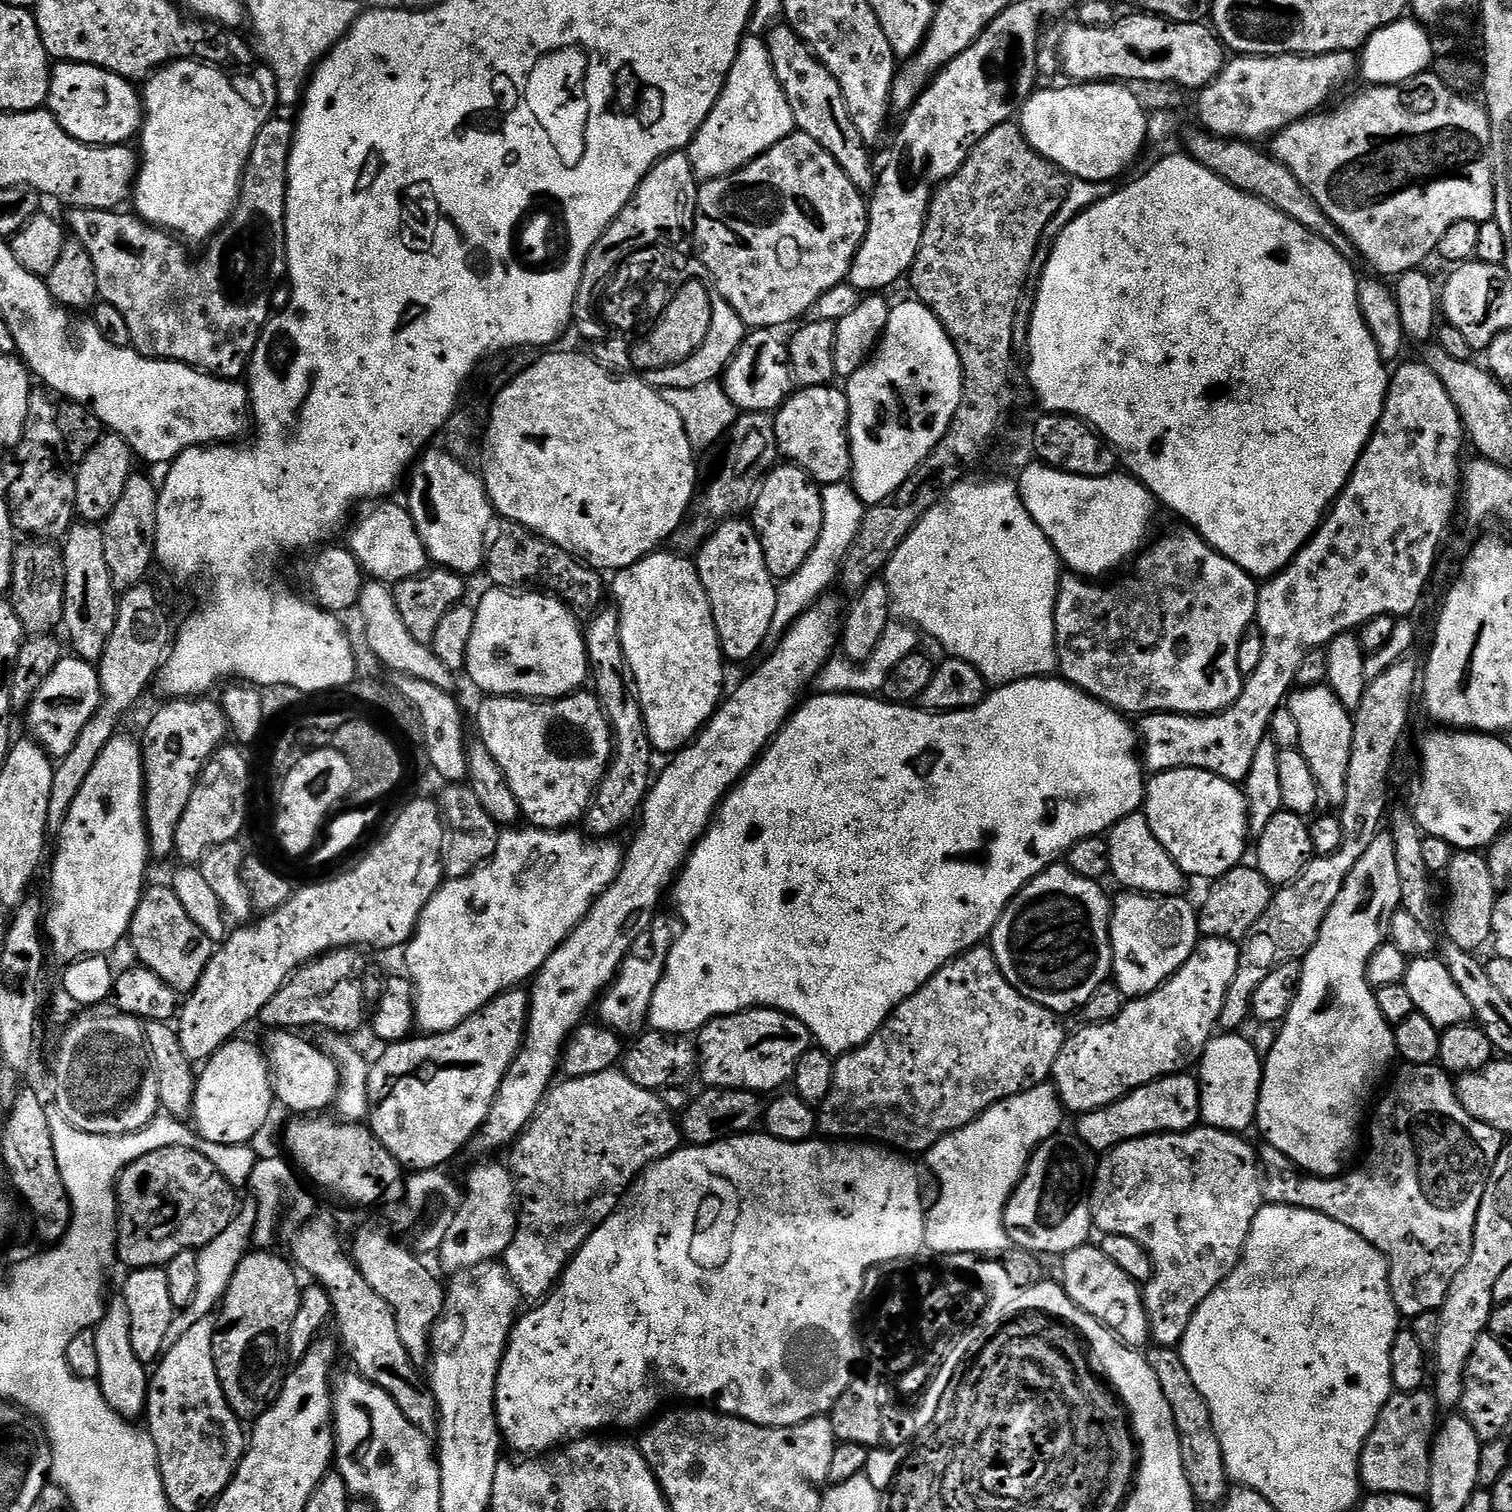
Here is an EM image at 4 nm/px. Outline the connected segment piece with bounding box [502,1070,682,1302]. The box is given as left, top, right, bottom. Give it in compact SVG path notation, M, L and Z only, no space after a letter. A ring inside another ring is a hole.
M623 1070L590 1074L573 1080L564 1078L549 1088L536 1117L520 1133L511 1149L510 1168L518 1181L520 1193L516 1233L503 1254L502 1263L521 1297L525 1301L536 1302L547 1296L559 1284L568 1261L587 1242L590 1234L594 1234L594 1230L621 1207L644 1169L657 1160L663 1160L681 1144L682 1133L674 1113L663 1104L657 1093L634 1086Z

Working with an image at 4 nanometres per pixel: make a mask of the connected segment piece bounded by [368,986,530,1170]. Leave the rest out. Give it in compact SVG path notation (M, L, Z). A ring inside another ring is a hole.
M523 987L509 988L454 1030L420 1034L415 1038L389 1043L376 1064L374 1060L368 1069L368 1098L372 1103L370 1127L401 1164L414 1168L412 1170L439 1169L447 1165L447 1160L454 1159L467 1144L469 1147L473 1143L494 1106L508 1067L524 1047L529 1003L529 993Z

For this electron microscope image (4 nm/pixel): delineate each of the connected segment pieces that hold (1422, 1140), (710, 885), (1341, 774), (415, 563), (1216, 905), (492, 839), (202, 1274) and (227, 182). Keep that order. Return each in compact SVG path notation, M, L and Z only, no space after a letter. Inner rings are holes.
M1404 1064L1401 1069L1392 1089L1384 1097L1379 1097L1381 1100L1376 1113L1373 1116L1371 1113L1372 1141L1368 1144L1368 1153L1360 1168L1325 1178L1301 1172L1295 1162L1286 1158L1286 1154L1282 1154L1282 1150L1273 1144L1261 1143L1258 1155L1263 1203L1326 1214L1326 1218L1334 1218L1334 1222L1342 1222L1342 1226L1350 1226L1354 1234L1366 1238L1370 1246L1384 1255L1388 1264L1388 1285L1397 1313L1411 1318L1443 1308L1458 1270L1462 1270L1470 1258L1484 1181L1504 1148L1506 1136L1464 1109L1456 1097L1449 1073L1443 1068L1436 1064Z
M1031 676L1031 677L1030 677L1030 679L1029 679L1029 680L1016 680L1016 681L1015 681L1015 682L1014 682L1014 683L1013 683L1013 684L1001 684L1001 685L999 685L999 687L997 687L997 688L996 688L996 689L995 689L995 690L992 690L992 691L989 691L989 692L988 692L988 693L987 693L987 695L985 695L985 698L984 698L984 700L983 700L983 702L981 702L981 703L980 703L980 704L979 704L979 705L978 705L978 706L974 706L974 707L973 707L973 708L961 708L961 709L960 709L960 711L959 711L959 712L945 712L945 713L943 713L943 712L925 712L925 711L924 711L924 709L923 709L923 708L921 708L921 707L919 707L919 706L909 706L909 705L907 705L907 704L894 704L894 703L891 703L891 702L889 702L889 701L887 701L887 700L885 700L885 699L883 699L883 698L873 698L873 697L872 697L872 696L871 696L871 695L868 695L868 694L815 694L815 695L816 695L816 696L812 696L812 695L809 695L809 696L808 696L808 697L807 697L807 699L805 699L805 700L804 700L804 701L803 701L803 703L801 703L801 704L800 704L800 705L799 705L799 707L797 707L797 709L796 709L796 711L795 711L795 712L793 712L793 713L792 713L792 715L791 715L791 716L789 716L789 717L788 717L788 720L787 720L787 722L785 722L785 724L784 724L784 726L783 726L783 728L781 728L781 730L780 730L780 732L779 732L779 733L778 733L778 734L777 734L777 736L775 736L775 737L774 737L774 738L773 738L773 739L772 739L772 742L771 742L771 744L769 744L769 745L768 745L768 747L767 747L767 748L765 748L765 750L764 750L764 752L763 752L763 754L761 754L761 756L760 756L760 758L759 758L759 760L757 760L757 761L756 761L756 763L755 763L755 764L753 764L753 765L752 765L752 767L751 767L751 768L749 768L749 769L748 769L748 771L747 771L747 772L745 772L745 774L744 774L744 779L743 779L743 780L741 780L741 781L740 781L740 783L739 783L739 784L737 784L737 785L736 785L736 787L735 787L735 788L733 788L733 789L732 789L732 791L731 791L731 792L729 792L729 793L728 793L728 795L727 795L727 796L725 796L725 797L724 797L724 800L723 800L723 802L721 802L721 804L720 804L720 806L719 806L719 809L718 809L718 811L717 811L717 813L716 813L716 815L715 815L715 817L714 817L714 819L713 819L713 821L712 821L712 823L711 823L711 824L709 824L709 826L708 826L708 830L707 830L707 832L705 832L705 833L704 833L704 837L703 837L703 838L702 838L702 839L701 839L701 840L700 840L700 841L698 841L698 842L697 842L697 843L696 843L696 847L695 847L695 848L693 848L693 850L692 850L692 852L691 852L691 854L689 854L689 855L688 855L688 861L686 861L686 862L685 862L685 863L684 863L684 867L683 867L683 868L681 868L681 869L680 869L680 874L679 874L679 876L677 876L677 877L676 877L676 879L675 879L675 881L674 881L674 892L675 892L675 888L676 888L676 912L677 912L677 914L678 914L678 915L680 915L680 920L681 920L681 922L682 922L682 923L684 923L684 929L682 929L682 930L681 930L681 932L680 932L680 929L679 929L679 932L678 932L678 935L677 935L677 936L676 936L676 937L675 937L675 939L673 939L673 941L672 941L672 948L671 948L671 950L670 950L670 951L669 951L669 952L668 952L668 964L667 964L667 965L666 965L666 967L665 967L665 968L664 968L664 973L663 973L663 974L662 974L662 978L661 978L661 979L660 979L660 981L659 981L659 982L658 982L658 986L657 986L657 987L656 987L656 999L655 999L655 1001L654 1001L654 1028L655 1028L655 1031L657 1031L657 1032L674 1032L674 1033L677 1033L677 1034L696 1034L696 1033L699 1033L699 1031L700 1031L700 1029L701 1029L701 1028L703 1028L703 1027L704 1027L704 1025L706 1025L706 1024L709 1024L709 1022L711 1022L711 1020L712 1020L712 1017L713 1017L713 1016L729 1016L729 1014L730 1014L730 1013L732 1013L732 1012L743 1012L743 1011L744 1011L744 1009L745 1009L745 1008L755 1008L755 1007L758 1007L758 1008L779 1008L779 1009L780 1009L780 1011L781 1011L781 1012L785 1012L785 1013L786 1013L786 1014L790 1014L790 1015L791 1015L791 1016L793 1016L793 1017L794 1017L794 1018L798 1018L798 1019L799 1019L799 1020L801 1020L801 1022L802 1022L802 1023L804 1023L804 1025L805 1025L805 1026L807 1026L807 1027L808 1027L808 1029L809 1029L809 1030L810 1030L810 1034L811 1034L811 1035L812 1035L812 1038L813 1038L813 1041L815 1041L815 1043L816 1043L816 1044L817 1044L817 1045L819 1045L819 1047L821 1047L821 1048L823 1048L823 1049L824 1049L824 1051L825 1051L825 1052L827 1052L827 1053L829 1053L829 1054L831 1054L831 1055L832 1055L832 1056L833 1056L833 1057L836 1057L836 1058L839 1058L839 1057L841 1057L841 1056L843 1056L843 1055L844 1055L844 1053L846 1053L846 1052L852 1052L852 1051L853 1051L853 1050L855 1050L855 1049L856 1049L856 1048L861 1048L861 1046L863 1046L863 1045L864 1045L864 1043L865 1043L865 1042L866 1042L866 1041L867 1041L867 1040L869 1040L869 1038L870 1038L870 1037L871 1037L871 1036L873 1036L873 1035L874 1035L874 1034L875 1034L875 1032L876 1032L876 1031L878 1031L878 1029L879 1029L879 1028L881 1028L881 1026L883 1026L883 1025L884 1025L884 1023L886 1023L886 1022L887 1022L887 1020L888 1020L888 1016L889 1016L889 1015L890 1015L890 1014L891 1014L891 1012L893 1012L893 1010L895 1010L895 1008L896 1008L896 1007L897 1007L897 1006L898 1006L898 1005L900 1005L900 1003L902 1003L902 1002L903 1002L903 1001L904 1001L904 1000L905 1000L905 999L906 999L906 998L910 998L910 997L911 997L911 996L912 996L912 995L913 995L913 994L914 994L914 993L915 993L915 992L916 992L916 991L918 991L918 990L919 990L919 989L920 989L920 987L922 987L922 985L923 985L923 984L925 984L925 983L926 983L926 981L927 981L927 980L929 980L929 978L930 978L930 977L932 977L932 976L933 976L933 974L934 974L934 973L936 973L936 971L938 971L938 969L940 969L940 967L941 967L941 966L942 966L942 965L943 965L943 964L946 964L946 963L948 963L948 961L950 961L950 960L952 960L952 959L954 959L954 957L956 957L956 956L960 956L960 955L961 955L961 954L963 954L963 952L966 952L966 951L968 951L968 949L969 949L969 948L975 948L975 947L977 947L977 945L979 945L979 944L980 944L980 943L981 943L981 942L984 942L984 941L987 941L987 940L988 940L988 939L989 939L989 937L991 937L991 934L992 934L992 928L993 928L993 927L994 927L994 926L995 926L995 925L996 925L996 924L997 924L997 922L999 922L999 921L1000 921L1000 916L1001 916L1001 915L1002 915L1002 913L1004 913L1004 907L1006 907L1006 906L1007 906L1007 905L1008 905L1008 904L1009 904L1009 902L1011 902L1011 901L1012 901L1012 900L1013 900L1013 898L1014 898L1014 897L1015 897L1015 896L1016 896L1016 895L1017 895L1017 894L1019 894L1019 892L1021 892L1021 891L1022 891L1022 890L1023 890L1023 889L1024 889L1024 888L1025 888L1025 886L1027 886L1027 885L1028 885L1028 883L1030 883L1030 881L1031 881L1031 880L1032 880L1032 879L1034 879L1034 878L1035 878L1035 876L1037 876L1037 874L1039 874L1039 872L1045 872L1045 870L1046 870L1046 869L1048 869L1048 868L1050 868L1050 867L1052 867L1052 865L1053 865L1053 864L1055 864L1055 863L1057 863L1057 861L1059 861L1059 860L1060 860L1060 859L1061 859L1061 857L1063 857L1063 856L1064 856L1064 855L1065 855L1065 854L1067 854L1067 853L1068 853L1068 851L1069 851L1069 850L1070 850L1070 849L1071 849L1071 848L1072 848L1072 847L1074 847L1074 846L1075 846L1075 844L1077 844L1077 843L1078 843L1078 842L1082 842L1082 838L1090 838L1090 837L1091 837L1091 836L1104 836L1104 835L1105 835L1105 833L1107 833L1107 832L1108 832L1108 831L1109 831L1109 830L1110 830L1110 829L1111 829L1111 828L1113 828L1113 827L1114 827L1114 825L1115 825L1115 824L1116 824L1116 823L1118 823L1118 822L1119 822L1119 821L1120 821L1120 820L1121 820L1121 819L1122 819L1122 818L1126 818L1126 817L1127 817L1127 816L1129 816L1129 815L1130 815L1130 814L1134 814L1134 813L1135 813L1135 812L1138 812L1138 811L1141 811L1141 808L1142 808L1142 805L1143 805L1143 802L1144 802L1144 798L1145 798L1145 795L1146 795L1146 772L1145 772L1145 769L1144 769L1144 768L1143 768L1143 767L1142 767L1142 760L1141 760L1141 757L1140 757L1140 756L1139 756L1139 755L1138 755L1138 732L1137 732L1137 729L1136 729L1136 728L1135 728L1135 727L1133 727L1133 725L1132 725L1132 728L1131 728L1131 726L1130 726L1130 725L1128 725L1128 724L1127 724L1127 722L1126 722L1126 721L1124 721L1124 720L1127 720L1127 719L1125 719L1125 717L1124 717L1124 716L1123 716L1123 715L1121 715L1121 713L1119 713L1119 712L1117 712L1117 711L1116 711L1116 709L1115 709L1115 708L1112 708L1112 707L1110 707L1110 706L1109 706L1109 704L1103 704L1103 703L1102 703L1102 701L1101 701L1101 700L1095 700L1095 698L1093 698L1093 697L1092 697L1092 696L1091 696L1091 695L1090 695L1090 694L1086 694L1086 693L1085 693L1085 692L1084 692L1084 691L1082 691L1082 689L1080 689L1080 688L1076 688L1076 687L1075 687L1075 686L1073 686L1073 684L1070 684L1070 683L1068 683L1068 681L1067 681L1067 680L1065 680L1065 679L1063 679L1063 678L1045 678L1045 677L1042 677L1042 676Z
M1324 684L1312 688L1297 687L1289 695L1286 706L1298 722L1300 746L1298 751L1306 758L1310 770L1320 787L1321 801L1339 806L1346 798L1346 774L1350 770L1350 742L1354 742L1353 713Z
M376 502L360 520L360 525L352 532L350 547L354 558L362 566L365 577L373 581L395 586L406 578L420 576L430 567L428 551L414 526L414 518L403 503Z
M1237 866L1227 874L1219 877L1211 885L1204 905L1198 908L1198 923L1201 937L1218 938L1219 940L1243 941L1252 931L1254 922L1266 914L1274 895L1274 885L1266 882L1255 866Z
M467 783L448 784L445 792L438 796L446 825L446 843L444 846L444 875L447 879L466 878L475 868L487 864L498 846L501 829L482 810L478 797Z
M252 1196L241 1201L236 1216L230 1224L222 1230L213 1242L208 1243L204 1248L197 1251L198 1256L198 1287L192 1299L191 1306L177 1311L162 1338L162 1353L169 1352L174 1348L175 1343L190 1330L194 1323L209 1317L223 1300L226 1290L229 1288L230 1279L234 1276L238 1262L247 1253L252 1230L257 1218L257 1202ZM212 1311L212 1313L210 1313Z
M195 58L177 60L152 73L142 88L144 126L138 137L142 159L134 185L134 212L152 227L162 228L185 241L211 241L228 223L240 201L240 185L248 171L254 138L278 104L274 74L266 66L260 66L256 72L252 96L239 92L235 82L224 72L227 71Z

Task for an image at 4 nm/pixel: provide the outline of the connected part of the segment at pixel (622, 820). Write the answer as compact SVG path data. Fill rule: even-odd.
M604 606L589 620L592 621L583 629L584 648L588 651L590 684L593 684L591 687L596 699L600 701L604 717L612 728L612 760L592 794L592 801L588 803L582 828L589 837L608 838L616 834L612 832L626 827L632 819L633 823L641 815L648 790L654 783L654 749L650 742L650 734L646 730L640 698L636 694L636 686L632 683L632 674L628 670L628 660L622 650L619 611L615 607Z

